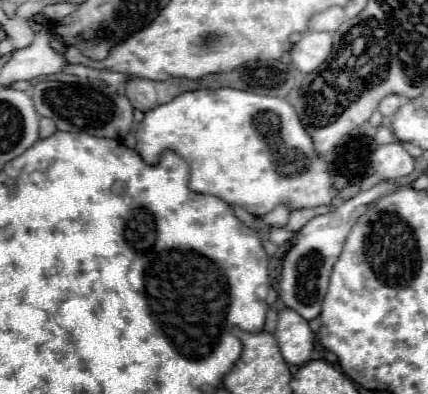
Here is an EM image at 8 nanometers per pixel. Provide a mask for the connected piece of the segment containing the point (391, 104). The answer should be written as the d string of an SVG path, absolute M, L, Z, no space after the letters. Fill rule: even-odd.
M386 96L386 98L380 102L378 110L380 110L382 116L392 116L404 102L406 102L406 98L402 98L402 96Z

